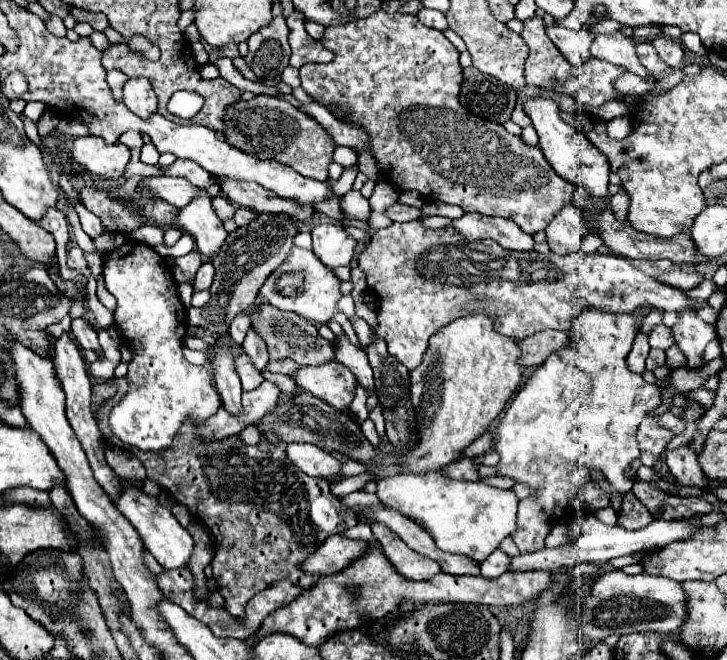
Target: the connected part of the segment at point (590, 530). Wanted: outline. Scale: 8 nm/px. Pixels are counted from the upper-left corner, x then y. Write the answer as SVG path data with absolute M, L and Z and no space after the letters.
M586 515L584 521L582 521L582 537L572 543L572 545L566 545L566 547L556 547L556 549L540 549L536 553L522 553L520 557L514 557L512 559L512 565L510 569L518 569L518 571L534 571L534 569L542 569L542 571L552 571L552 569L558 569L562 565L578 565L578 563L598 563L598 565L604 565L608 563L610 559L614 557L622 557L622 555L632 555L636 551L652 551L652 549L660 549L668 543L672 543L674 539L682 539L682 537L688 537L692 535L698 527L692 527L684 521L652 521L650 525L646 525L644 529L638 529L638 531L628 531L620 525L606 525L602 521L598 521L594 515Z

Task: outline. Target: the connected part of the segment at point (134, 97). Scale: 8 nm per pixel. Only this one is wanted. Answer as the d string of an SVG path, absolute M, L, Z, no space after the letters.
M140 77L140 79L128 79L124 89L124 105L138 117L150 117L158 109L156 93L150 87L150 81Z

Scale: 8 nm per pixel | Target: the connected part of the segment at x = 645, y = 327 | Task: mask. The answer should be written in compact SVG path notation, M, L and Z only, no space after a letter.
M652 309L652 311L644 317L644 321L642 321L642 325L640 325L640 333L648 335L648 331L654 329L660 321L662 321L662 311L660 311L660 309Z

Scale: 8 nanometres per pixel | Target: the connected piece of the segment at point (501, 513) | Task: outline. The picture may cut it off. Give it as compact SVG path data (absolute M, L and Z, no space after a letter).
M440 473L394 475L378 481L376 495L384 505L420 521L434 537L438 549L468 555L476 561L484 561L516 531L518 497L512 491L490 487L482 481L454 481Z

